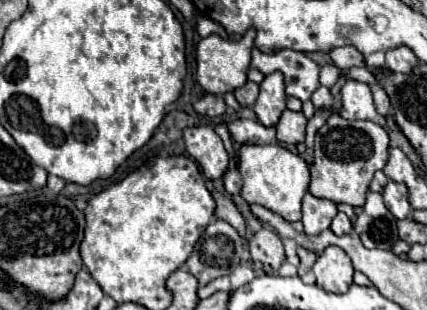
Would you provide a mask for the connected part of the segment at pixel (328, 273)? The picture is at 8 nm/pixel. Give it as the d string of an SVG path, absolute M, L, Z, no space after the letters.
M327 246L321 254L317 254L317 260L313 264L313 272L317 276L317 284L325 288L327 292L345 292L353 284L353 264L349 262L349 256L337 248Z

